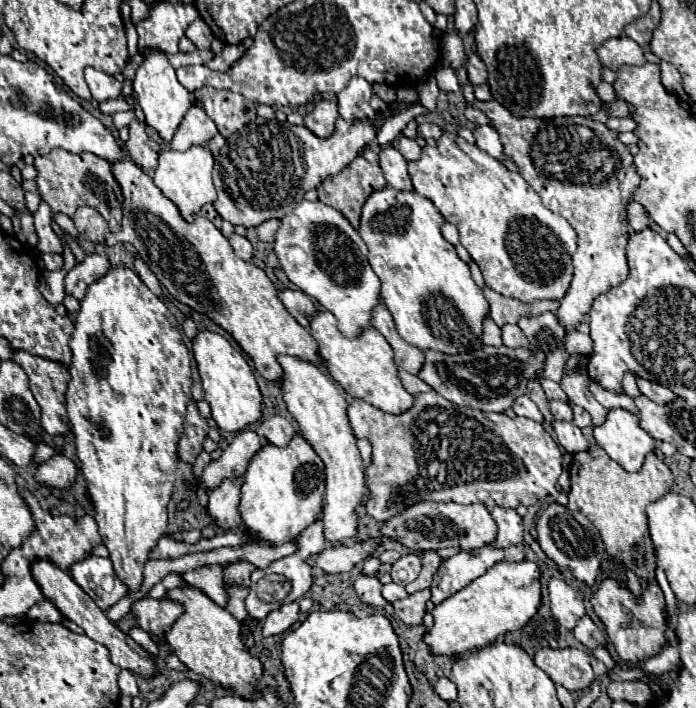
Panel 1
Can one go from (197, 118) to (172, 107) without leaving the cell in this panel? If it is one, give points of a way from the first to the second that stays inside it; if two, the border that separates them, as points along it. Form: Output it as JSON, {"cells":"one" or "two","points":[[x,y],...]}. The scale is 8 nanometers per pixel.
{"cells":"two","points":[[145,122],[162,137],[162,140],[170,142],[178,126],[182,123],[184,116],[194,104]]}

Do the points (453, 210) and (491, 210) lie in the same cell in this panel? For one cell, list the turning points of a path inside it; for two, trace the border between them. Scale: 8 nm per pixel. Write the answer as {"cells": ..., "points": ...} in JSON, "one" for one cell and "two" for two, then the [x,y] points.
{"cells":"one","points":[[469,205]]}

